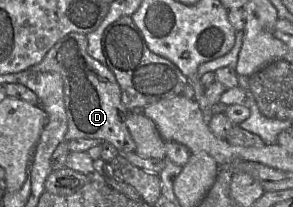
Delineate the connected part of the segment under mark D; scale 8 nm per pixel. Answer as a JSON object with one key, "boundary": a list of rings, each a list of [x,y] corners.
{"boundary":[[[70,33],[50,49],[44,59],[30,70],[38,73],[55,72],[63,80],[64,104],[68,120],[65,141],[81,138],[109,142],[117,148],[119,155],[136,151],[136,144],[126,125],[128,111],[121,101],[121,88],[114,73],[87,52],[88,39],[85,34]]]}

